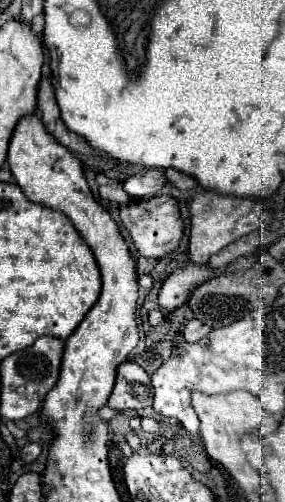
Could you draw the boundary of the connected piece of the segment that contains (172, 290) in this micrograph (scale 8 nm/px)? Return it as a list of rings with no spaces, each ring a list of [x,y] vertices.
[[[186,264],[184,268],[176,270],[174,274],[170,274],[166,278],[166,282],[162,284],[162,290],[158,294],[158,302],[166,310],[174,310],[174,308],[186,304],[194,286],[198,286],[200,282],[204,282],[212,276],[214,276],[214,270],[210,266],[206,266],[206,270],[204,270],[204,268],[196,268],[194,264]]]

